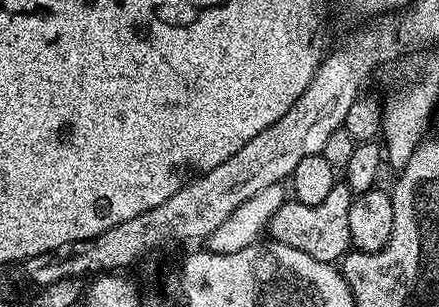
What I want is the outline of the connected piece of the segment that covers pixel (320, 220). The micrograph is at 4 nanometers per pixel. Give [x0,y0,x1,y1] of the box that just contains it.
[268,183,353,262]

